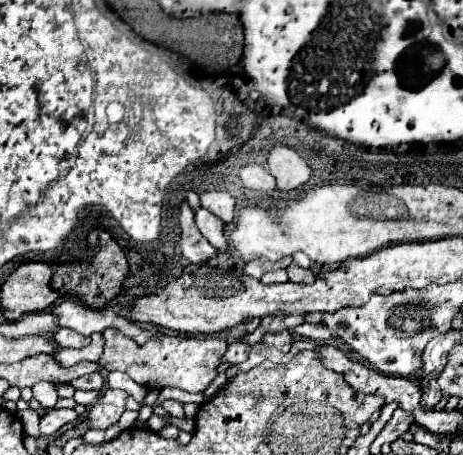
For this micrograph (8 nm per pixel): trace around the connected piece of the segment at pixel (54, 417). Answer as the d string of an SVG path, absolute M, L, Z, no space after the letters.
M56 409L46 413L40 419L40 433L44 437L52 437L56 433L60 433L64 427L72 425L78 419L78 413L74 409Z

